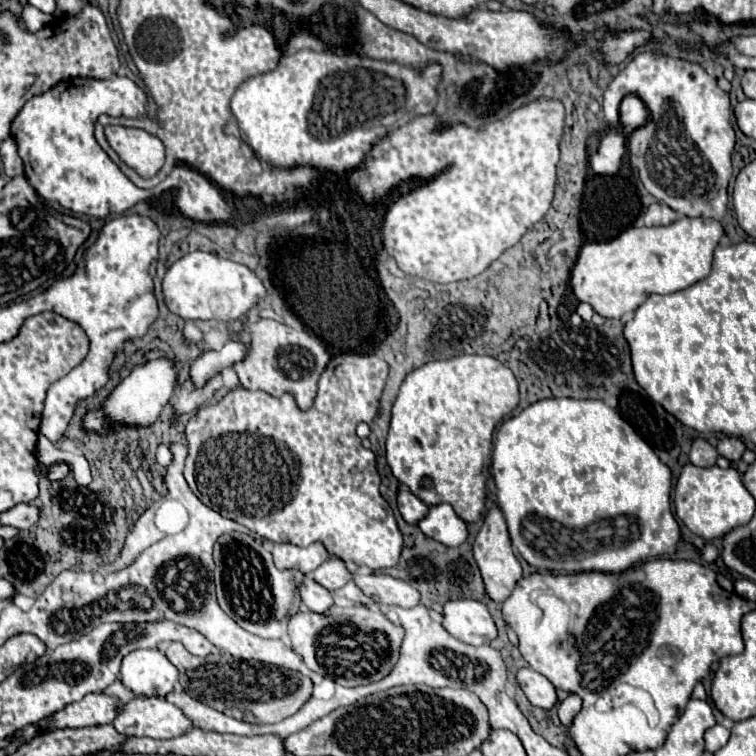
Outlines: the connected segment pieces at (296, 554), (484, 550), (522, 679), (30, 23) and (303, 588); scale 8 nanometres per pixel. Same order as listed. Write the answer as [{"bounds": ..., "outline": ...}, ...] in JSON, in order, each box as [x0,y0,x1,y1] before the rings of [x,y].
[{"bounds":[273,542,329,574],"outline":[[[315,542],[311,546],[299,548],[295,544],[275,544],[273,548],[273,560],[277,568],[295,568],[303,574],[311,574],[319,564],[323,564],[329,558],[323,544]]]},{"bounds":[473,506,523,602],"outline":[[[493,506],[485,516],[485,522],[483,522],[483,526],[481,526],[481,530],[479,530],[479,534],[473,542],[473,554],[475,554],[477,566],[481,570],[481,576],[483,576],[487,596],[493,602],[505,602],[509,598],[511,590],[515,588],[517,580],[521,578],[523,570],[521,570],[521,564],[519,564],[517,556],[513,554],[507,524],[505,524],[505,518],[503,518],[503,514],[497,506]]]},{"bounds":[515,668,559,710],"outline":[[[519,668],[515,674],[515,680],[533,706],[549,710],[559,702],[553,684],[533,668]]]},{"bounds":[23,6,55,32],"outline":[[[25,6],[23,8],[23,20],[25,20],[25,28],[29,32],[37,32],[37,30],[45,28],[47,24],[51,24],[55,18],[51,14],[43,14],[41,10],[37,10],[33,6]]]},{"bounds":[299,576,333,614],"outline":[[[305,576],[301,586],[299,586],[299,592],[301,592],[301,600],[303,604],[311,610],[311,612],[317,612],[317,614],[323,614],[331,604],[333,604],[333,596],[327,588],[319,586],[313,578]]]}]

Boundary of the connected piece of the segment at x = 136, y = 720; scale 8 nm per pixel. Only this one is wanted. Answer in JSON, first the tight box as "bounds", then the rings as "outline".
{"bounds":[111,698,191,738],"outline":[[[133,698],[119,706],[119,714],[115,716],[115,722],[111,722],[115,730],[123,736],[149,736],[149,738],[175,738],[191,728],[191,722],[185,718],[185,714],[169,704],[165,698]]]}

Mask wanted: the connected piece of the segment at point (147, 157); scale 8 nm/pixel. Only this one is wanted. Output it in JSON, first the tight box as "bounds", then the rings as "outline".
{"bounds":[105,126,165,178],"outline":[[[107,126],[105,138],[119,158],[143,178],[155,176],[165,162],[163,142],[147,130]]]}

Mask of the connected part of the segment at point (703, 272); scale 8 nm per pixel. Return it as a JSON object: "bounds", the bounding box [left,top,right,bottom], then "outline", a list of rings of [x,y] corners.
{"bounds":[571,216,725,318],"outline":[[[681,216],[679,220],[667,226],[631,226],[625,232],[621,232],[615,240],[589,242],[581,248],[571,272],[573,292],[581,302],[589,302],[595,308],[595,312],[599,312],[603,318],[621,318],[627,312],[635,312],[651,294],[671,294],[703,280],[709,274],[713,250],[723,234],[725,228],[719,220]]]}

